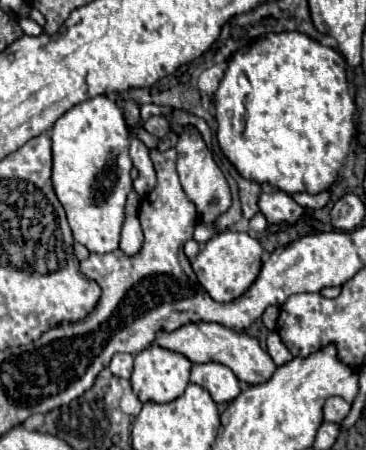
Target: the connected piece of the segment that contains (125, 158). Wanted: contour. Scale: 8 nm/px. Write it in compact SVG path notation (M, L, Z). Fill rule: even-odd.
M100 95L74 105L54 123L50 139L52 139L52 157L54 157L52 183L62 207L66 209L74 241L82 243L90 253L102 255L116 251L120 243L120 229L124 223L126 195L132 191L132 179L130 179L132 159L128 155L130 135L116 101Z

